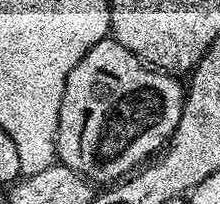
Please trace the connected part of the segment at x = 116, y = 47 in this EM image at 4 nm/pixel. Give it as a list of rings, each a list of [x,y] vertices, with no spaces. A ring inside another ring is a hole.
[[[118,41],[95,43],[75,63],[63,87],[57,128],[60,164],[101,187],[132,174],[168,142],[179,123],[185,89],[177,81],[176,76],[149,68]]]

